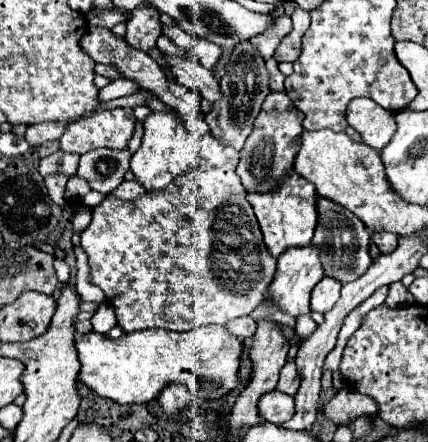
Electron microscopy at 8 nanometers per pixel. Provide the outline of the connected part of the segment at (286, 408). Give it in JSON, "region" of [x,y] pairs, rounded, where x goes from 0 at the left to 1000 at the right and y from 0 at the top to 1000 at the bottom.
{"region":[[[643,880],[610,898],[605,934],[619,952],[629,952],[638,962],[657,962],[657,957],[675,952],[680,939],[689,939],[689,907],[680,894],[666,894]]]}

